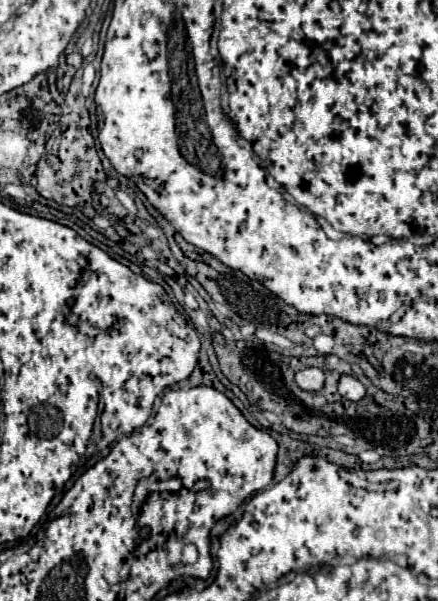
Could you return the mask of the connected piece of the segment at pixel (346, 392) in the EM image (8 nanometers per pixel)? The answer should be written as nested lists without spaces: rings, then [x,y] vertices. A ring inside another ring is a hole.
[[[343,375],[341,381],[339,381],[339,393],[341,393],[343,399],[361,401],[365,397],[365,387],[363,387],[363,383],[357,377]]]

